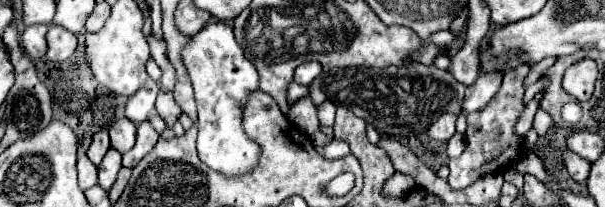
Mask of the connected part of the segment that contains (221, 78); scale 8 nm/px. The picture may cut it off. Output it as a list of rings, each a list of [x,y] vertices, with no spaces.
[[[223,21],[207,23],[181,49],[181,59],[195,89],[195,103],[199,113],[199,159],[225,177],[239,177],[247,171],[253,171],[255,163],[259,161],[261,147],[245,135],[243,111],[249,95],[259,89],[259,73],[255,71],[255,65],[245,59],[243,49],[237,45],[233,27]]]

